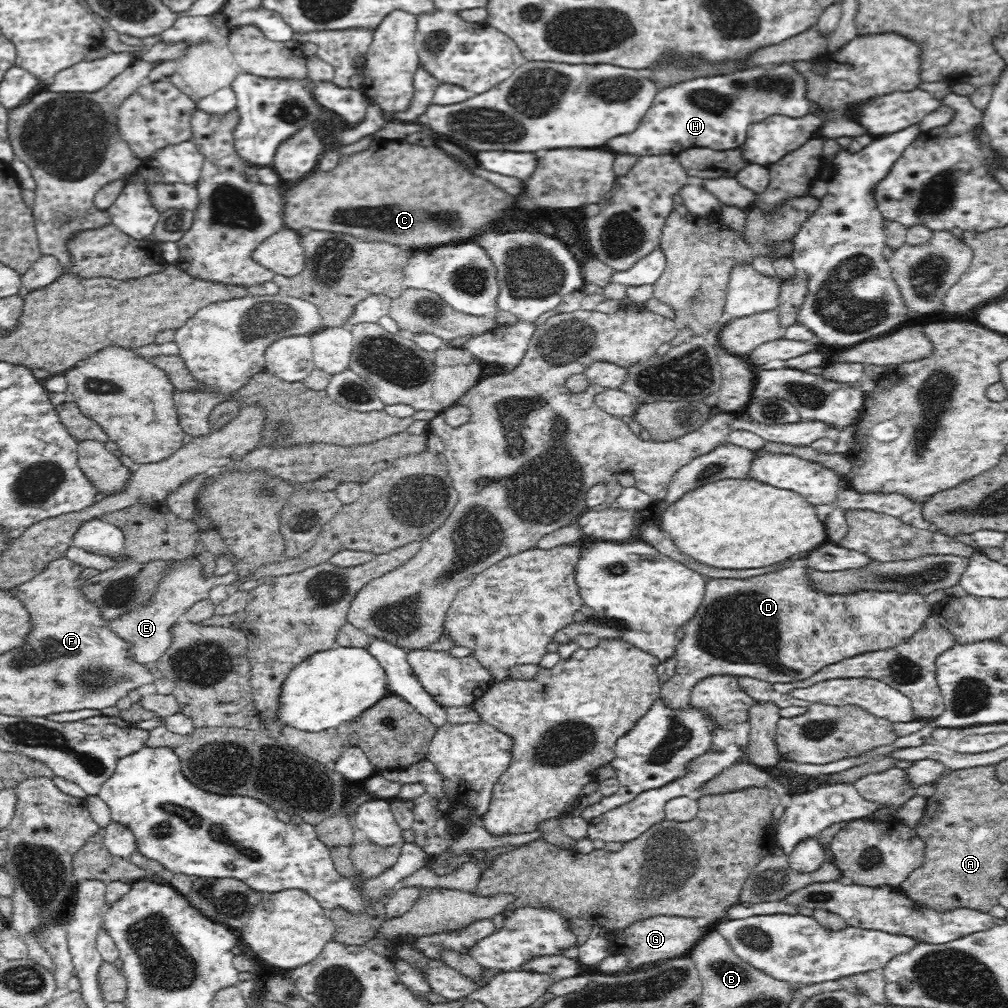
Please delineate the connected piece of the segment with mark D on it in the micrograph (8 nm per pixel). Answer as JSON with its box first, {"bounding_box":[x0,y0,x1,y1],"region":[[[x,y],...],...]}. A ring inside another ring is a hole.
{"bounding_box":[662,566,932,709],"region":[[[790,566],[778,572],[771,572],[747,579],[718,578],[706,584],[706,596],[690,622],[684,625],[684,636],[677,642],[675,677],[662,687],[662,697],[668,706],[675,709],[689,705],[689,698],[695,686],[706,677],[730,674],[734,677],[758,678],[774,684],[798,682],[814,676],[825,666],[866,652],[884,650],[904,642],[932,610],[920,593],[897,593],[863,590],[851,595],[828,595],[810,583],[810,568]],[[758,666],[776,667],[784,672],[754,672]]]}

